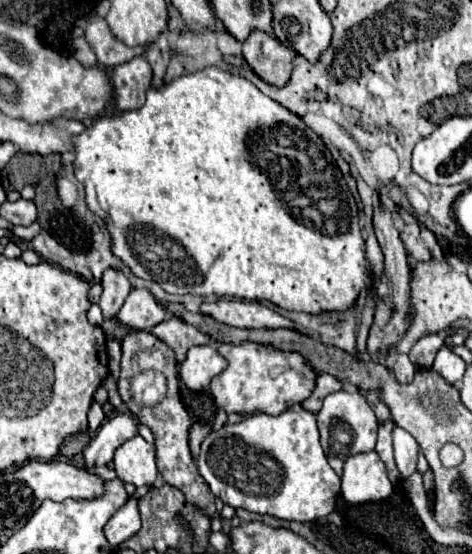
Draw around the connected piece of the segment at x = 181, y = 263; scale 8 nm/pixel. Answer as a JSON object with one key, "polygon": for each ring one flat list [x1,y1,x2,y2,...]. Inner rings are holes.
{"polygon":[[204,68,204,70,200,70,200,72,196,72,196,74,188,74,188,76,180,76,180,78,176,78,176,80,174,80,174,82,170,82,170,84,166,84,166,86,160,86,160,88,150,88,150,90,148,90,148,92,146,92,146,104,144,104,144,106,142,106,142,108,138,108,138,110,130,110,130,112,122,112,122,114,114,114,114,116,100,116,100,118,96,118,96,122,94,122,94,124,92,124,92,126,88,126,88,128,86,128,86,130,84,130,84,132,82,132,82,134,78,134,78,136,74,136,74,138,72,138,72,142,74,142,74,146,76,146,76,150,74,150,74,152,76,152,76,162,74,162,74,168,76,168,76,178,78,178,78,180,80,180,80,182,82,182,82,184,84,184,84,190,86,190,86,202,88,202,88,208,90,208,90,210,92,210,92,212,96,212,96,214,98,214,98,216,100,216,100,218,102,218,102,220,104,220,104,222,106,222,106,228,108,228,108,230,110,230,110,234,112,234,112,250,114,250,114,254,116,254,116,256,118,256,118,258,120,258,120,260,122,260,122,262,124,262,124,264,126,264,126,266,128,266,128,268,130,268,130,270,132,270,132,272,134,272,134,274,136,274,136,276,140,276,140,278,146,278,146,280,154,280,154,282,158,282,158,284,160,284,160,286,162,286,162,288,164,288,164,290,166,290,166,292,170,292,170,294,200,294,200,296,212,296,212,294,218,294,218,296,228,296,228,298,240,298,240,300,258,300,258,302,272,302,272,304,276,304,276,306,280,306,280,308,284,308,284,310,294,310,294,312,306,312,306,314,322,314,322,312,344,312,344,310,348,310,348,308,352,308,352,306,354,306,354,304,356,304,356,302,358,302,358,296,360,296,360,294,362,294,362,290,368,290,368,292,374,292,374,290,376,290,376,284,374,284,374,278,372,278,372,270,370,270,370,262,368,262,368,260,366,260,366,244,364,244,364,238,362,238,362,230,360,230,360,224,358,224,358,206,356,206,356,202,354,202,354,196,352,196,352,192,350,192,350,190,348,190,348,186,346,186,346,182,344,182,344,178,342,178,342,172,340,172,340,170,338,170,338,166,336,166,336,162,334,162,334,158,332,158,332,154,330,154,330,152,328,152,328,148,326,148,326,146,324,146,324,144,322,144,322,140,320,140,320,136,318,136,318,134,316,134,316,132,314,132,314,130,310,130,310,128,308,128,308,126,306,126,306,124,304,124,304,122,302,122,302,120,300,120,300,118,298,118,298,116,296,116,296,114,292,114,292,112,290,112,290,110,286,110,286,108,284,108,284,106,280,106,280,104,278,104,278,102,274,102,274,100,272,100,272,98,268,98,268,96,264,96,264,94,262,94,262,92,260,92,260,90,258,90,258,88,256,88,256,86,254,86,254,84,252,84,252,82,248,82,248,80,244,80,244,78,240,78,240,76,234,76,234,74,228,74,228,72,222,72,222,70,218,70,218,68],[278,148,306,148,306,152,304,152,304,154,302,154,302,158,298,158,298,156,296,156,296,158,288,158,288,162,290,162,290,164,292,164,292,174,290,174,290,178,288,178,288,180,286,180,286,182,288,182,288,186,286,186,286,188,284,188,284,192,282,192,282,190,280,190,280,188,278,188,278,186,280,186,280,182,278,182,278,180,280,180,280,172,278,172,278,170,276,170,276,168,274,168,274,164,276,164,276,160,280,160,280,158,276,158,276,156,278,156],[252,150,264,150,264,152,274,152,274,158,272,158,272,162,266,162,266,164,268,164,268,166,270,166,270,170,266,170,266,172,264,172,264,170,262,170,262,166,260,166,260,164,262,164,262,154,252,154],[252,156,260,156,260,160,258,160,258,162,260,162,260,164,254,164,254,162,256,162,256,160,254,160,254,158,252,158]]}

